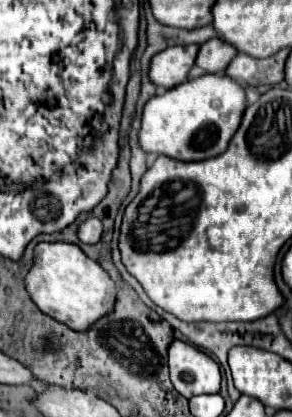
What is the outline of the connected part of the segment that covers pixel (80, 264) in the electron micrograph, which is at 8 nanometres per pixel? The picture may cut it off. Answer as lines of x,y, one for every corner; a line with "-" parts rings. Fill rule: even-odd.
39,243
25,283
35,305
73,331
87,331
105,313
111,313
117,301
117,287
109,273
71,243

